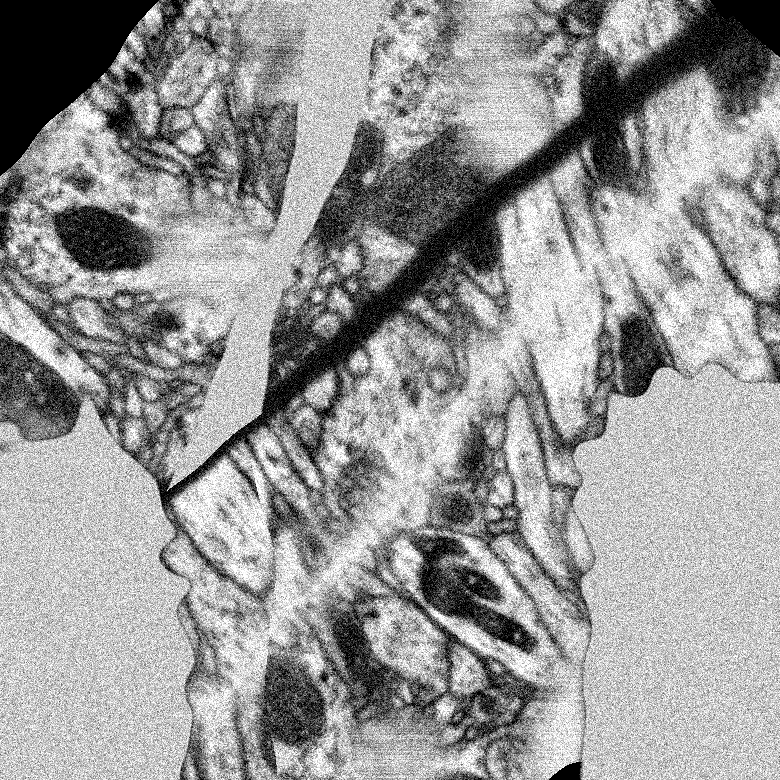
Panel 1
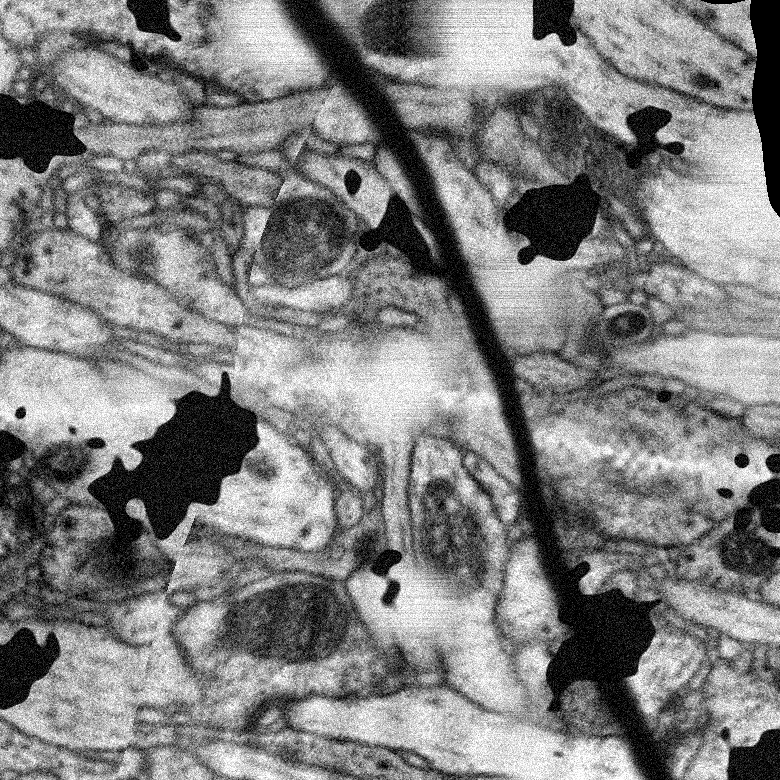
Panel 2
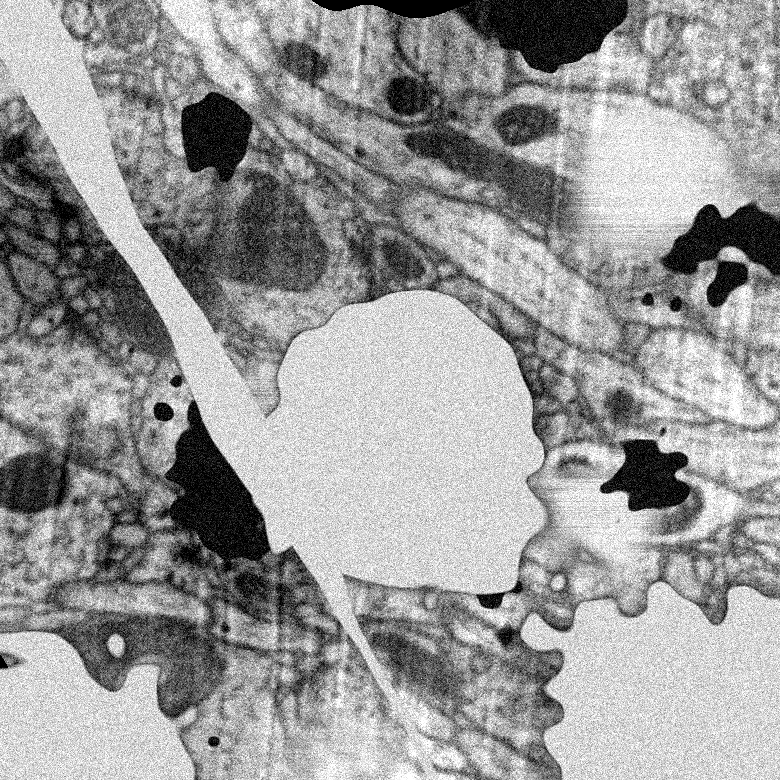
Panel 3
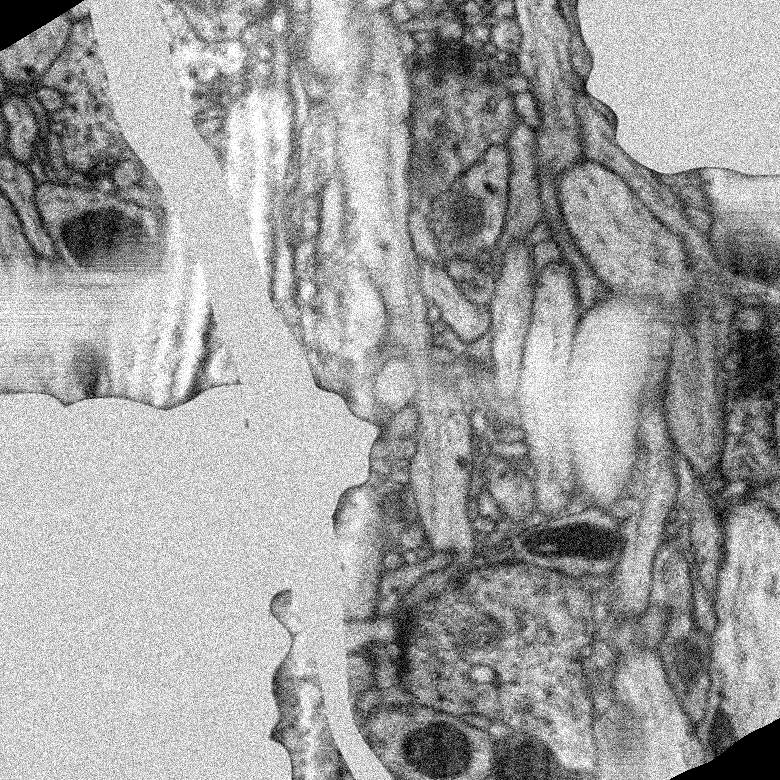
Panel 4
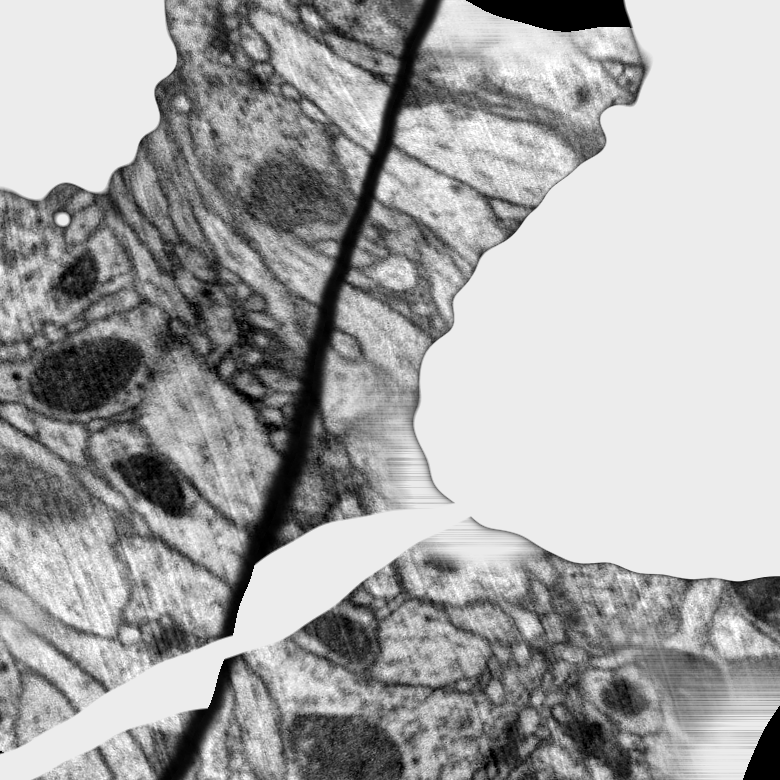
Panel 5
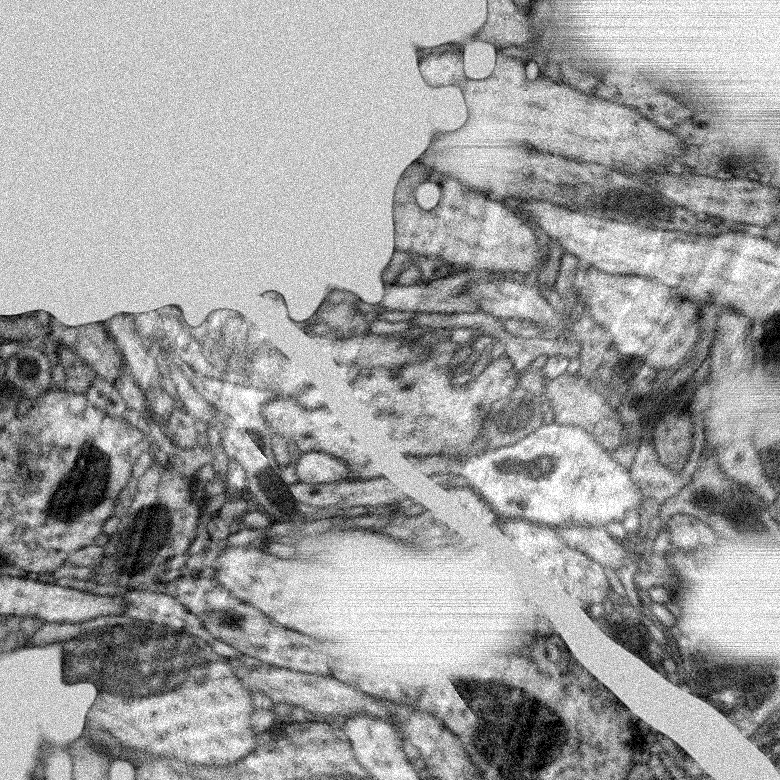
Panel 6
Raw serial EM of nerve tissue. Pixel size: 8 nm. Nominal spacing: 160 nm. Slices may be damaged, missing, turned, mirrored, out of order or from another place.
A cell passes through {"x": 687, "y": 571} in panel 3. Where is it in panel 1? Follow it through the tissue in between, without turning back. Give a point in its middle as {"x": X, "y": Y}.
{"x": 468, "y": 675}

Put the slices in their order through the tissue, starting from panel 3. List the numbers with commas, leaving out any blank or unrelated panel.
3, 1, 6, 5, 4, 2

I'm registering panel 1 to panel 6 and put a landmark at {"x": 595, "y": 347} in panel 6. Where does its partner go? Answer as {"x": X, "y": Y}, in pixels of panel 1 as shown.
{"x": 538, "y": 508}

